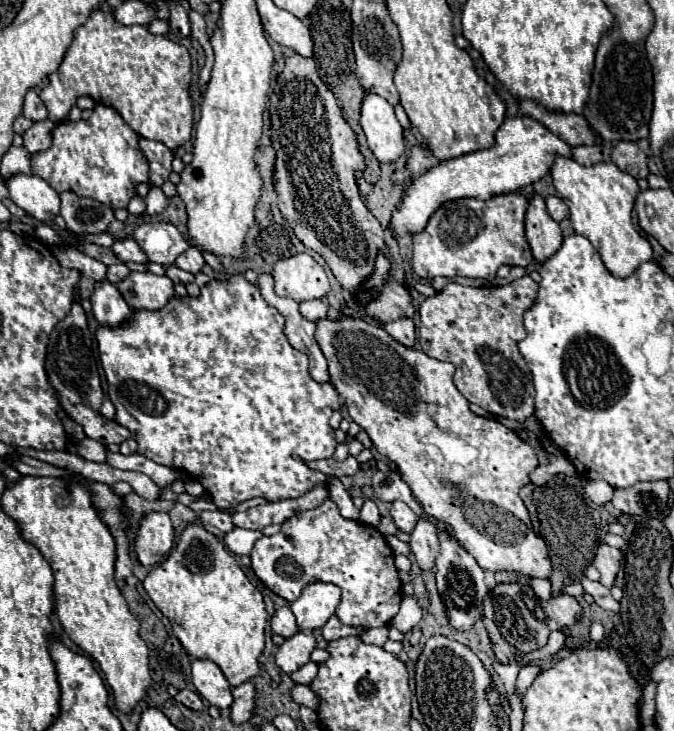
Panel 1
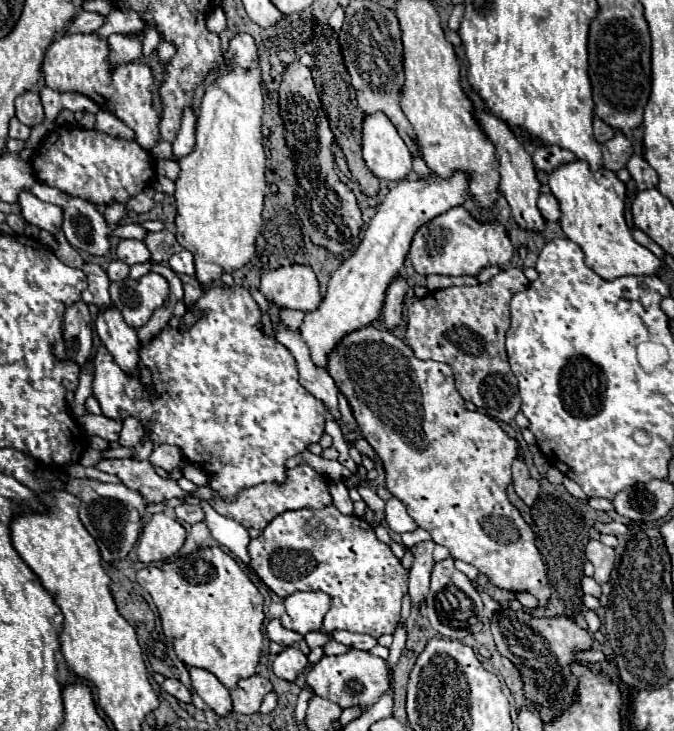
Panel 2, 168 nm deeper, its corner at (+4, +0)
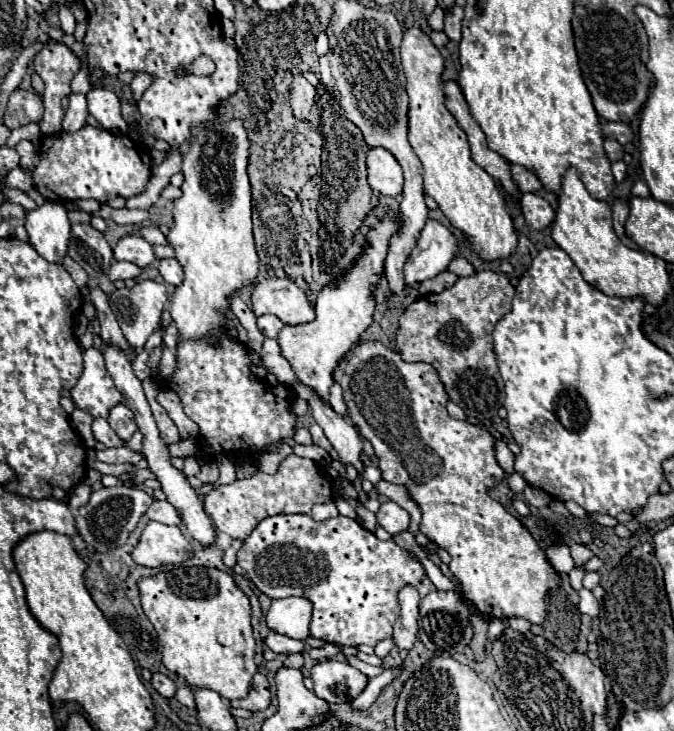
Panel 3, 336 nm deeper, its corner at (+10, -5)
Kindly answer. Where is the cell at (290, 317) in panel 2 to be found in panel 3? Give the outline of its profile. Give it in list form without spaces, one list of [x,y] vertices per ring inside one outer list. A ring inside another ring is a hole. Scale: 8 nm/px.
[[[262,315],[262,317],[258,317],[258,329],[264,333],[264,337],[276,339],[282,327],[284,327],[284,323],[278,317],[274,317],[274,315]]]

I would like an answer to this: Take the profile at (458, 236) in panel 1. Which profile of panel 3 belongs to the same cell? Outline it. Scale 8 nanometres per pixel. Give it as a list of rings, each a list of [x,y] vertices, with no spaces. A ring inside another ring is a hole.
[[[428,219],[404,267],[406,285],[436,277],[438,273],[448,269],[454,257],[458,257],[458,239],[446,225]]]

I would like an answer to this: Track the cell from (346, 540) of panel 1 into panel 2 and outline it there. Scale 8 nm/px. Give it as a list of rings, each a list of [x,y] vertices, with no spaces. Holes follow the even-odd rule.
[[[332,504],[322,510],[304,508],[282,512],[260,532],[256,540],[250,540],[248,552],[254,572],[280,598],[300,590],[318,590],[332,598],[328,620],[324,620],[322,626],[324,632],[330,634],[340,628],[348,632],[370,634],[374,638],[382,634],[394,634],[400,620],[400,602],[408,592],[408,570],[404,570],[400,560],[392,554],[390,546],[376,538],[372,524],[364,518],[344,516]]]

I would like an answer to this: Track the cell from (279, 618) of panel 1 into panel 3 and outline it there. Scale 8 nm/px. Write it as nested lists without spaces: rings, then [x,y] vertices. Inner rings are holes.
[[[270,631],[268,637],[264,639],[266,645],[274,651],[274,653],[302,653],[304,651],[304,643],[290,639],[286,635],[280,635],[276,631]]]

